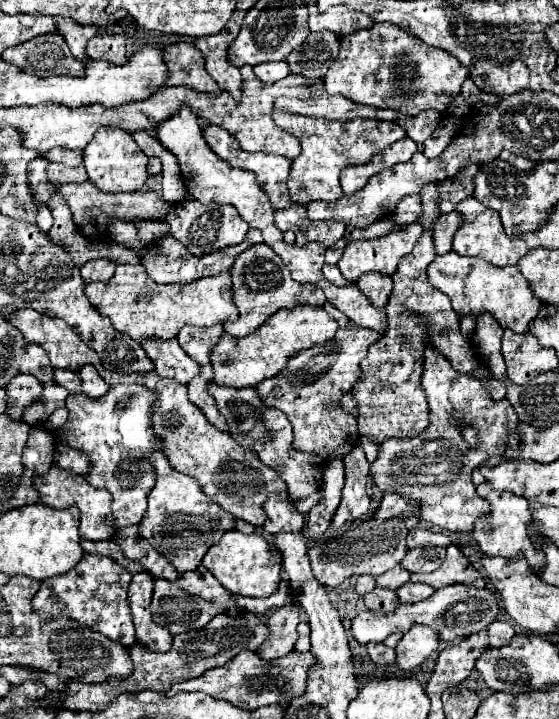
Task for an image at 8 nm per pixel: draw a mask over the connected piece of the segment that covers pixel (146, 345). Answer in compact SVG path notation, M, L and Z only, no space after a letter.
M144 339L140 345L152 359L154 371L160 377L172 377L178 383L186 385L200 371L198 363L186 355L176 339Z

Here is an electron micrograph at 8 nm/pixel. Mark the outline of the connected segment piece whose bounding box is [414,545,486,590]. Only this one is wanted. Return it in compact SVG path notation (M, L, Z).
M456 545L448 547L446 557L448 559L434 573L414 575L414 581L428 583L428 585L435 587L435 590L446 587L446 585L452 585L452 583L468 583L468 585L476 585L476 587L486 585L480 571L474 569L470 559Z

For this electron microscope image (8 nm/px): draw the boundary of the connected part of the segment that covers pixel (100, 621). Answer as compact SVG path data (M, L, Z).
M84 555L72 571L42 581L42 587L32 597L32 611L40 619L48 617L74 619L80 625L86 625L88 629L98 631L108 639L120 641L122 645L130 647L136 641L132 617L128 613L128 599L126 599L130 579L132 575L112 559L102 555Z

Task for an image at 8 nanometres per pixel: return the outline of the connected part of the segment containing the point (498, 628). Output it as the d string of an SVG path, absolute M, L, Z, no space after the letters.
M494 621L488 627L488 637L490 637L490 647L502 647L508 645L508 641L514 637L514 627L504 623L504 621Z

